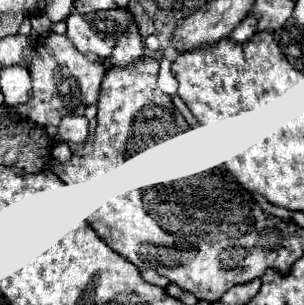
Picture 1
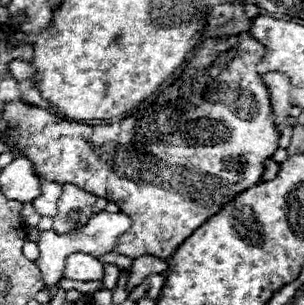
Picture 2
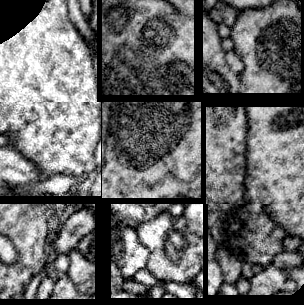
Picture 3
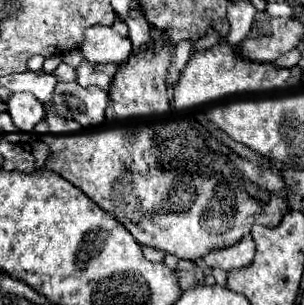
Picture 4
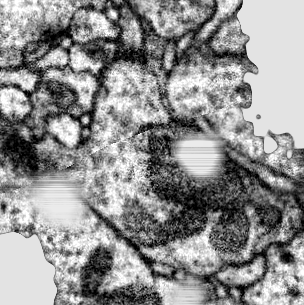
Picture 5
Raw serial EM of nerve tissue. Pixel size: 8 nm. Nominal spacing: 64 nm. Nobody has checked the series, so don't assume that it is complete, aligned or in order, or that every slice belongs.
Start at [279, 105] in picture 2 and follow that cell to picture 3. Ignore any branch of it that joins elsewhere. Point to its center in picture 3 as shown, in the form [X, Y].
[182, 0]

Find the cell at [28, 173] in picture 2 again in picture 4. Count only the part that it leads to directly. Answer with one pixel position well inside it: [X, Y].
[102, 46]

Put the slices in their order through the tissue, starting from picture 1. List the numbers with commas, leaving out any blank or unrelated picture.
1, 3, 5, 4, 2

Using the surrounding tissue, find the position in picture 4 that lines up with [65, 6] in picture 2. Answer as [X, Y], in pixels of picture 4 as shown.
[284, 68]

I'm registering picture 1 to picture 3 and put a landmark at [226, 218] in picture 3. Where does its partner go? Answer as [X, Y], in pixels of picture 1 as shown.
[47, 144]

